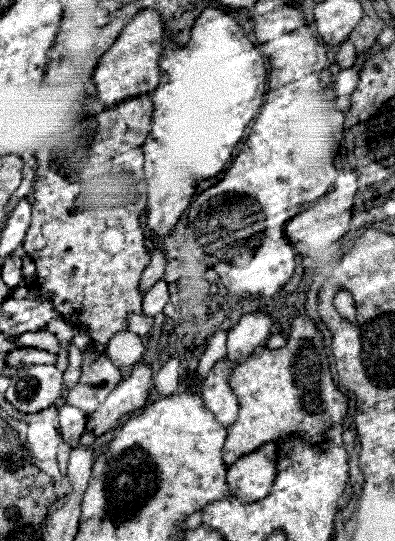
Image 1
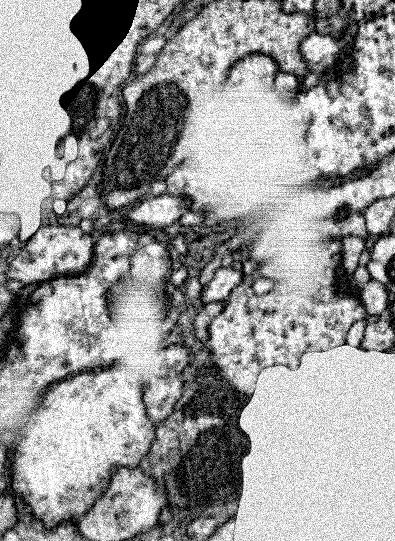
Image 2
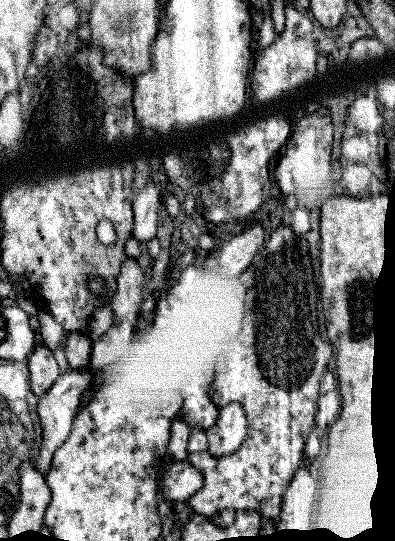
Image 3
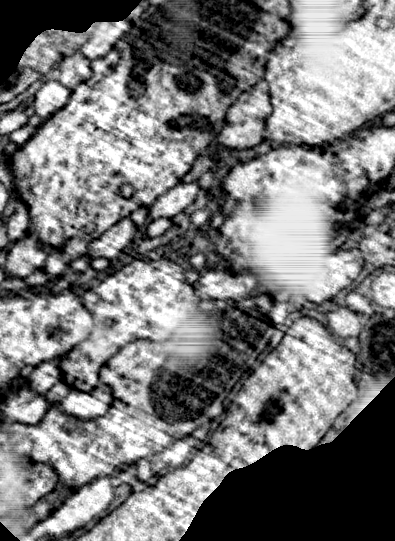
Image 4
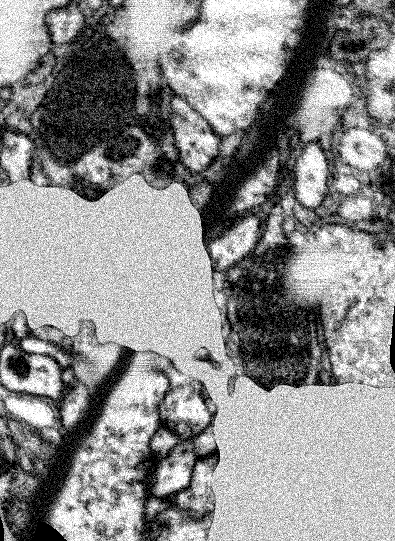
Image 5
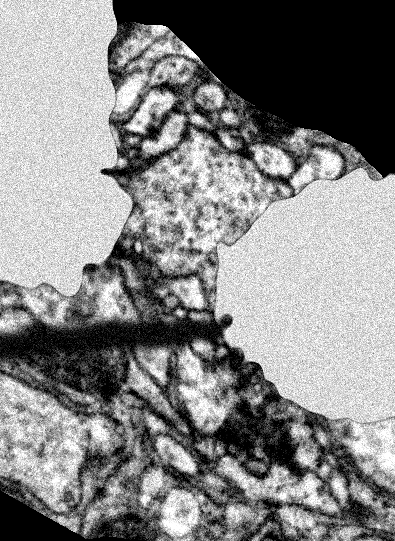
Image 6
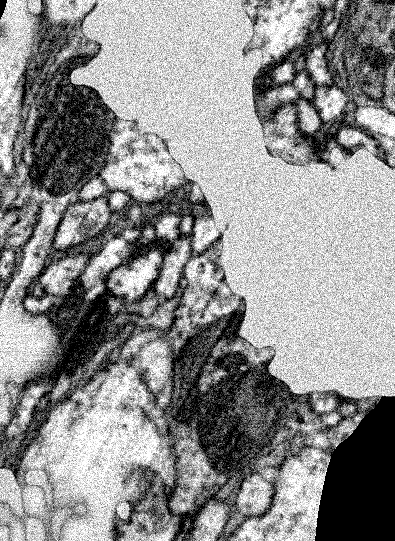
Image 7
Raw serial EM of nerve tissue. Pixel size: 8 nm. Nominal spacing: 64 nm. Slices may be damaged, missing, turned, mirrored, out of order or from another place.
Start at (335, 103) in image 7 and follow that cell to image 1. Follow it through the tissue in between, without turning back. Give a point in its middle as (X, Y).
(73, 422)

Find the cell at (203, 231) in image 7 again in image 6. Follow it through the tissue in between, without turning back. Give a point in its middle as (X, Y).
(190, 295)

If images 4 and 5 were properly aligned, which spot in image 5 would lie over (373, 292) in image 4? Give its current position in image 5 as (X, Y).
(354, 162)

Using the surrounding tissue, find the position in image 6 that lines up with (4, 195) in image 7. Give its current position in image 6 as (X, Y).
(110, 435)

